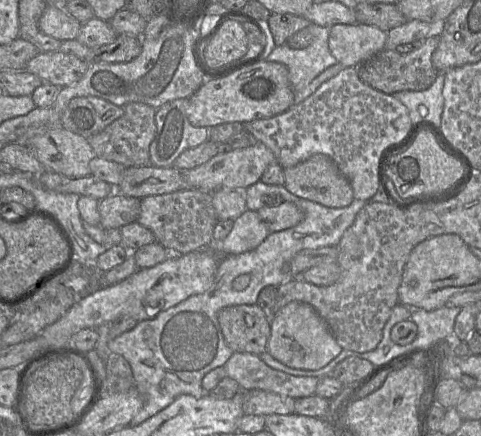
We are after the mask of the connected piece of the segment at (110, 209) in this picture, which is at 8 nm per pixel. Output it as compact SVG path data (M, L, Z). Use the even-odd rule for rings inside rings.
M116 190L98 201L100 226L103 229L118 228L137 221L141 199L125 196Z

